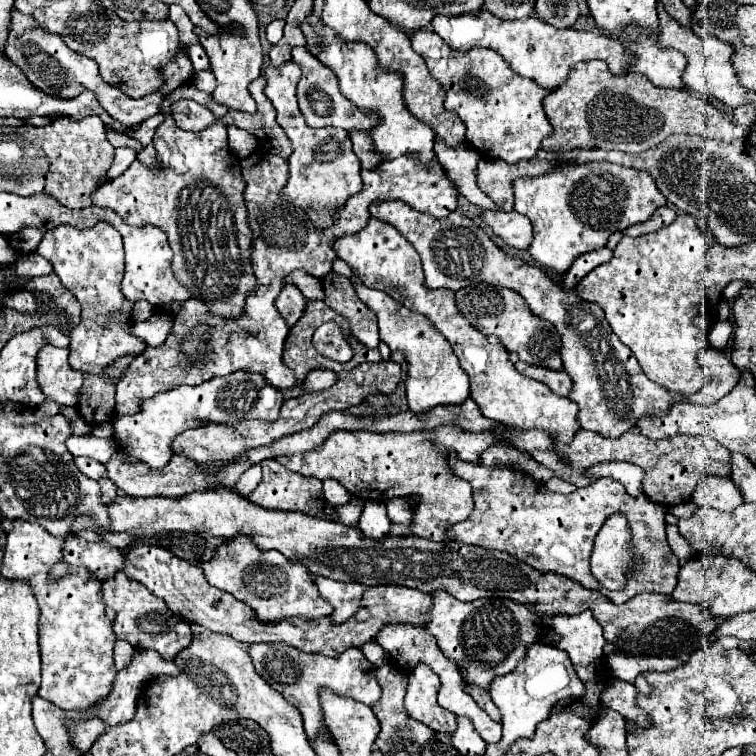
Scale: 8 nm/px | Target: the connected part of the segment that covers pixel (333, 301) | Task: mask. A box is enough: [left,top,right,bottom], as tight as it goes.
[321,272,377,348]

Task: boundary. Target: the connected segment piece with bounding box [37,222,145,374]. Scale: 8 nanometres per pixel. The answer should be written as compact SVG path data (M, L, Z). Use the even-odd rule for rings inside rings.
M99 222L87 230L57 226L45 232L37 252L53 264L61 284L71 290L81 304L81 322L71 330L71 368L101 374L101 370L105 370L105 366L109 366L113 360L125 354L141 354L145 350L145 342L129 334L133 302L129 302L119 288L123 278L123 240L113 226L105 222Z

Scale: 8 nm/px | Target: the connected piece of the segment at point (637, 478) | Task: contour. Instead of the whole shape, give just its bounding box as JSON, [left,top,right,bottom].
[585,464,645,496]

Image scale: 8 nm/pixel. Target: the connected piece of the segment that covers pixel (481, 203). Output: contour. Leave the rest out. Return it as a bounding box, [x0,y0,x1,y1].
[435,138,497,210]

